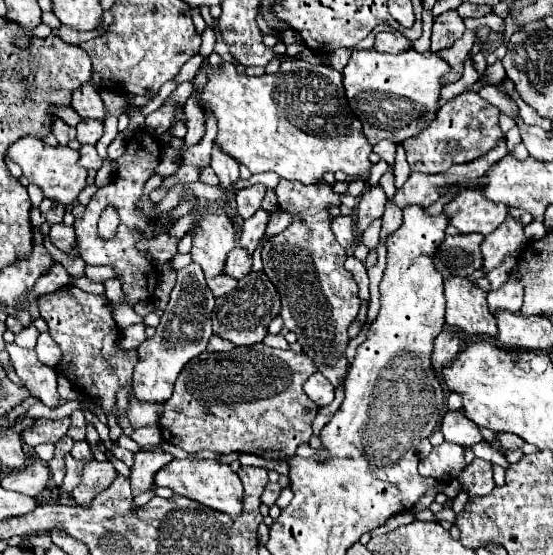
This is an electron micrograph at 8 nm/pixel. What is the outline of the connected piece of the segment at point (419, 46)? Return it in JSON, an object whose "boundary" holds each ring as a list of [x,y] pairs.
{"boundary":[[[433,17],[433,19],[427,19],[427,25],[429,25],[429,27],[427,27],[427,31],[425,31],[425,29],[423,29],[423,24],[422,24],[422,30],[423,30],[422,35],[418,40],[413,42],[413,48],[416,51],[418,51],[424,55],[430,55],[432,53],[430,50],[430,40],[429,40],[429,38],[426,37],[426,35],[431,34],[433,23],[434,23],[434,17]]]}

